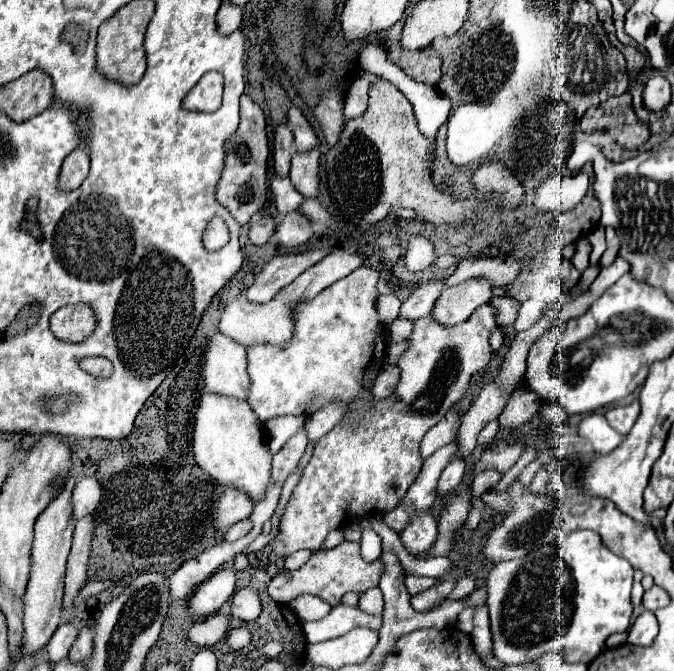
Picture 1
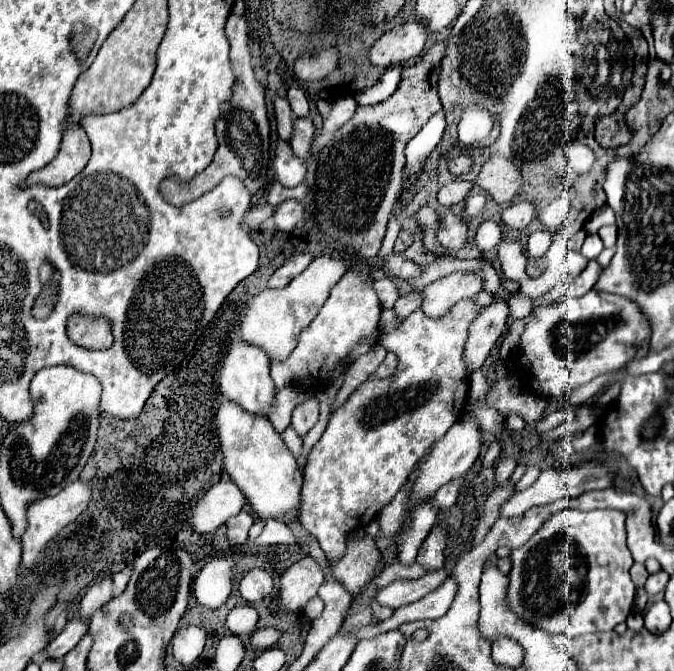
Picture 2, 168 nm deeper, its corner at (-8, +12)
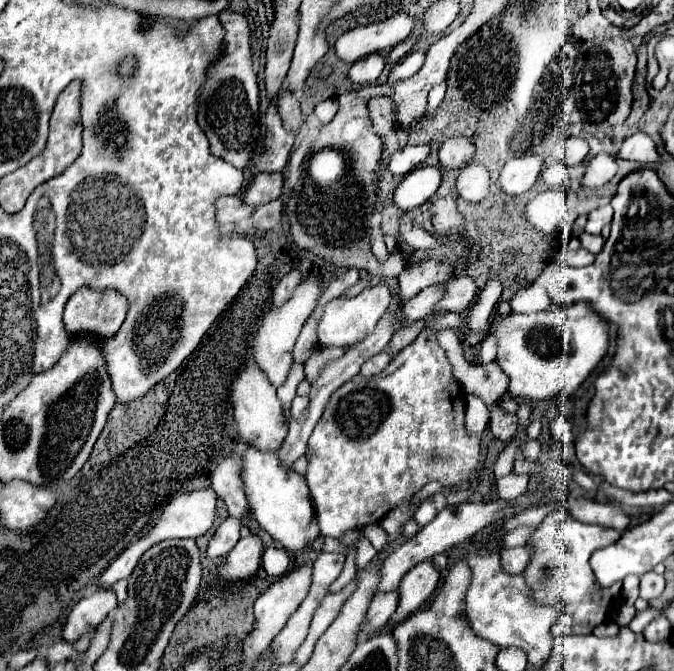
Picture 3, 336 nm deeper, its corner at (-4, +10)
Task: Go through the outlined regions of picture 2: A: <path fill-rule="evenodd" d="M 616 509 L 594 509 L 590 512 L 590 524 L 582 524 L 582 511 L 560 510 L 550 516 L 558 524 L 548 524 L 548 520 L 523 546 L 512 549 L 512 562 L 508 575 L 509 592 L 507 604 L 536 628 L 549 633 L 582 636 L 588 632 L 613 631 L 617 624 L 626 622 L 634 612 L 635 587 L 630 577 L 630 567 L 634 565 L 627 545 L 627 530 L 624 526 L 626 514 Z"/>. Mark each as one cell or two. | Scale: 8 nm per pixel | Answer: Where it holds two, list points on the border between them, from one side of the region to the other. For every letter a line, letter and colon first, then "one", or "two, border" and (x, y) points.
A: one

